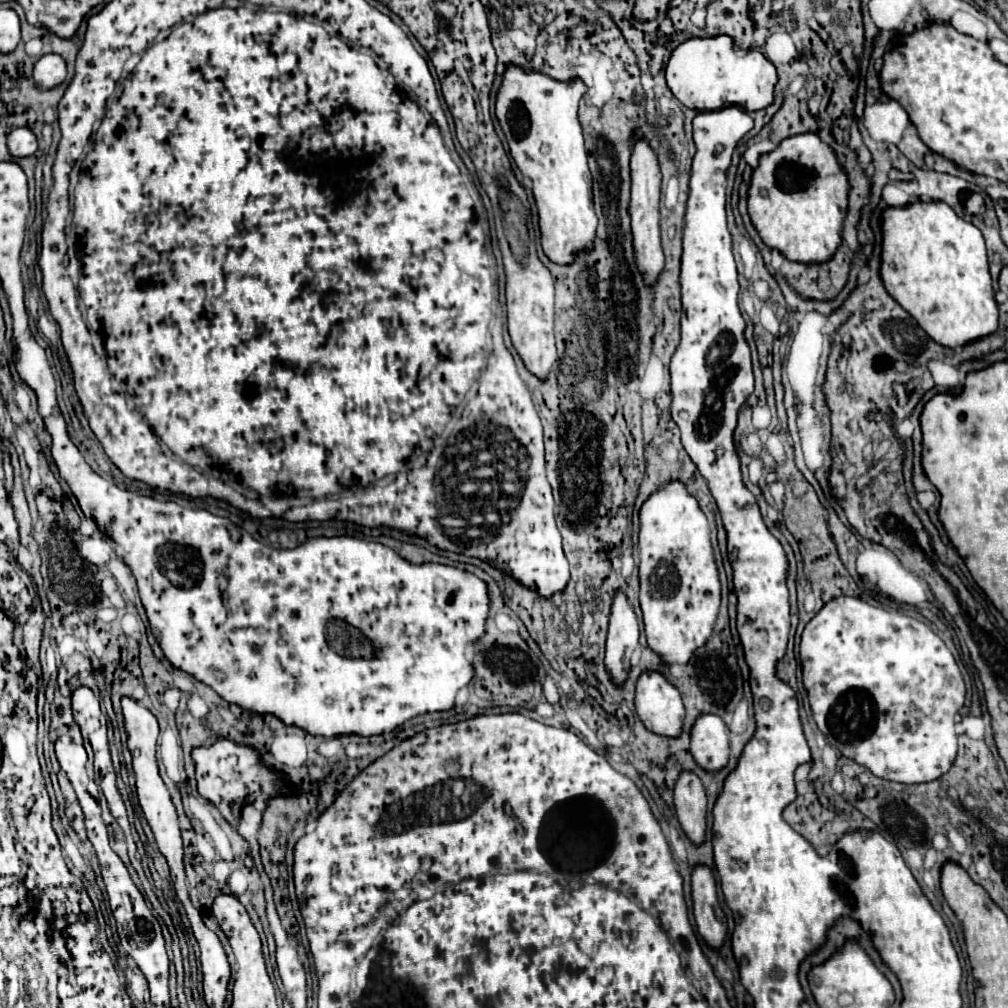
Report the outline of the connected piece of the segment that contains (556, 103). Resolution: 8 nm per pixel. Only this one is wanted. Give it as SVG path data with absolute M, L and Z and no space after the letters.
M509 65L503 77L503 85L497 93L497 119L505 131L511 157L515 159L519 171L533 181L533 197L539 209L539 227L541 227L541 245L551 263L571 265L581 253L593 249L597 215L593 211L591 195L591 173L587 167L583 131L577 119L577 105L585 93L583 81L575 79L571 83L555 81L541 73L529 73L521 67Z

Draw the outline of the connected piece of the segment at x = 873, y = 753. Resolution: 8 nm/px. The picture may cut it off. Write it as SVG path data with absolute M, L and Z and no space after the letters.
M835 597L827 601L821 611L805 625L803 635L801 635L801 645L799 645L799 659L801 659L801 669L805 677L805 689L809 697L809 705L813 711L813 719L821 733L827 737L827 741L837 747L845 757L857 761L859 765L865 765L873 775L889 779L889 781L899 781L899 783L927 783L933 779L939 779L943 773L949 771L949 767L955 761L957 755L957 735L955 735L955 715L963 707L965 701L965 683L961 677L961 671L951 655L951 651L945 647L945 643L919 619L913 619L909 615L897 613L897 611L887 611L883 607L873 607L857 597Z

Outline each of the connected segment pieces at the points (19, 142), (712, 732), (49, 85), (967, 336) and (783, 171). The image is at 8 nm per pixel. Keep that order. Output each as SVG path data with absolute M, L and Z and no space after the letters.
M27 127L15 129L7 137L7 149L13 157L29 157L37 151L37 137L31 131L27 131Z
M701 715L691 731L691 755L709 773L729 761L729 729L717 715Z
M43 55L33 69L33 79L39 89L53 89L65 81L67 67L59 55Z
M917 201L905 207L887 207L881 215L881 235L881 281L887 293L919 323L919 327L923 327L923 331L927 331L927 335L931 335L931 339L955 349L997 329L999 309L991 287L985 241L973 223L963 221L943 201Z
M815 133L783 139L771 153L761 155L751 175L747 209L763 243L801 263L827 261L841 243L849 181L835 153Z

